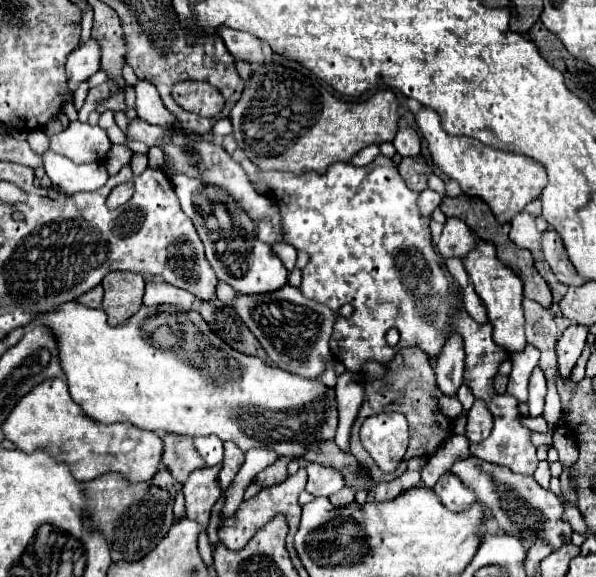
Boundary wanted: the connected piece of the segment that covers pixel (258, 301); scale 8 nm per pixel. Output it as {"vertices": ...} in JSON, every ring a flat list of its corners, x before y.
{"vertices":[[265,294,237,296,237,314,255,334,255,338,265,348,271,364,285,368,297,376,319,378,325,366,333,360,329,350,329,336,333,334,333,324,339,312,333,312,325,304,317,302,265,302]]}

